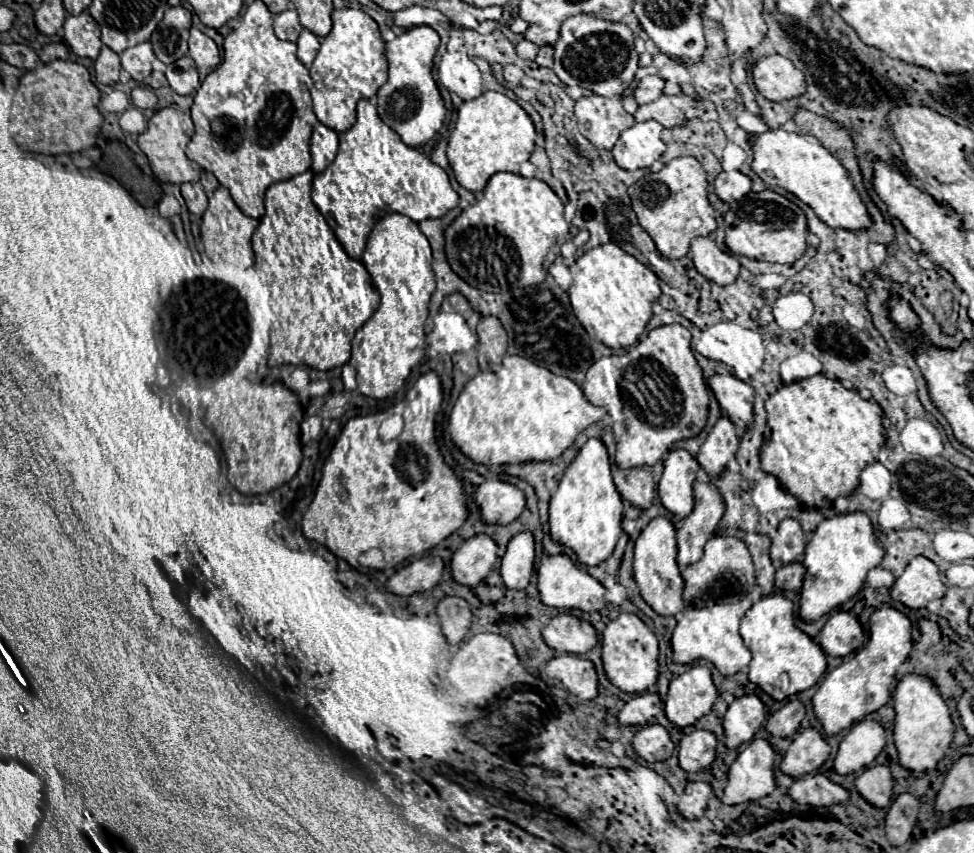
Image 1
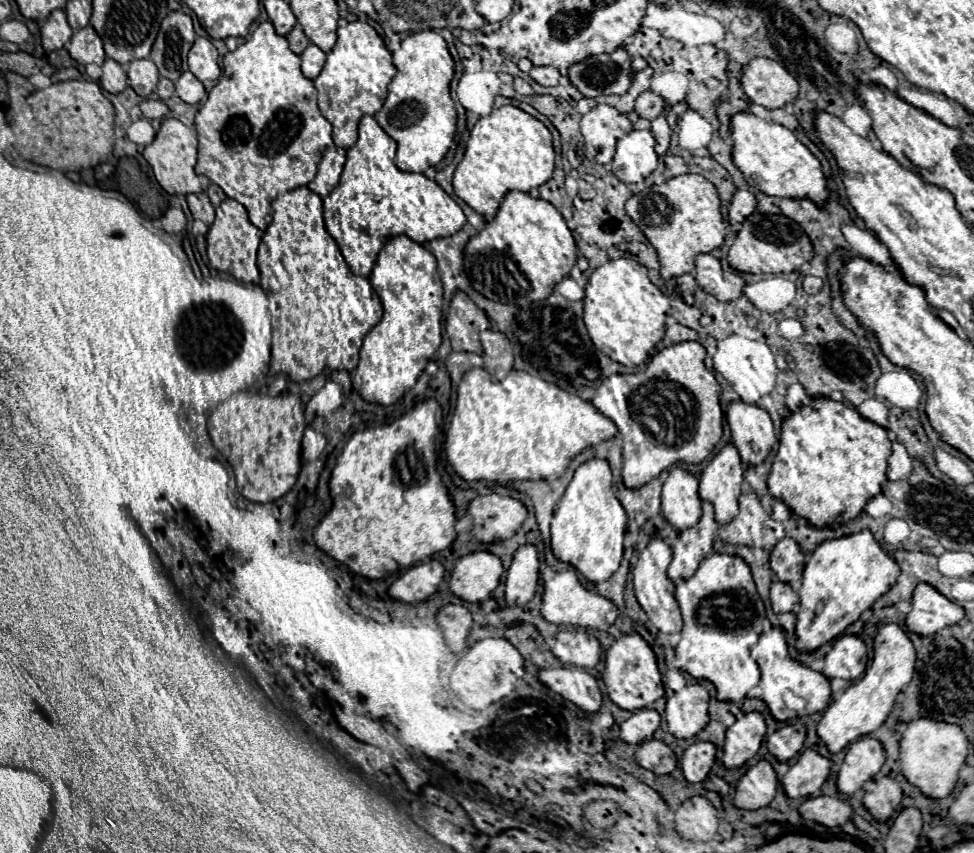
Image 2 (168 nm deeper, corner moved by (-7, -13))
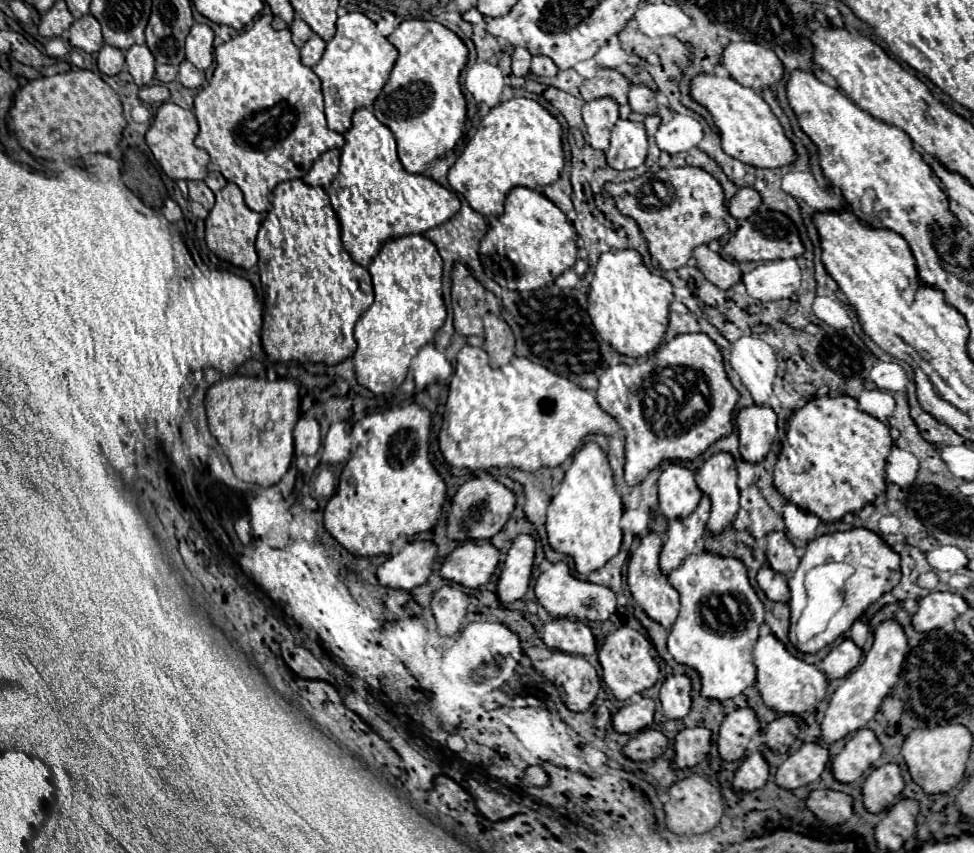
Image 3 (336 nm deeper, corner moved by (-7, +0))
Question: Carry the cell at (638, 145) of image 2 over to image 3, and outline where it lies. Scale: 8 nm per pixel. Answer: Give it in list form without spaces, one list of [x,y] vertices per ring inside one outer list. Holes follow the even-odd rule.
[[[618,119],[612,129],[610,147],[606,149],[608,165],[618,171],[634,169],[644,163],[646,153],[648,153],[648,141],[644,123]]]

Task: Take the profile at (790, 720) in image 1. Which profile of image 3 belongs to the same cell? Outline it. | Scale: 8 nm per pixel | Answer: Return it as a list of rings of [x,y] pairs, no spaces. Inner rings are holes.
[[[782,715],[778,719],[774,719],[766,729],[766,745],[778,753],[778,755],[784,755],[788,753],[790,745],[796,741],[796,735],[798,735],[798,725],[796,721],[790,717],[790,715]]]

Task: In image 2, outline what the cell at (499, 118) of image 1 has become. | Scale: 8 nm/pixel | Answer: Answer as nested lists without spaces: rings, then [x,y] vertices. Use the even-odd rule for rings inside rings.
[[[500,106],[492,114],[480,118],[466,144],[464,158],[454,172],[454,192],[476,212],[494,216],[500,200],[510,190],[528,192],[542,186],[554,170],[554,148],[550,130],[516,106]]]

